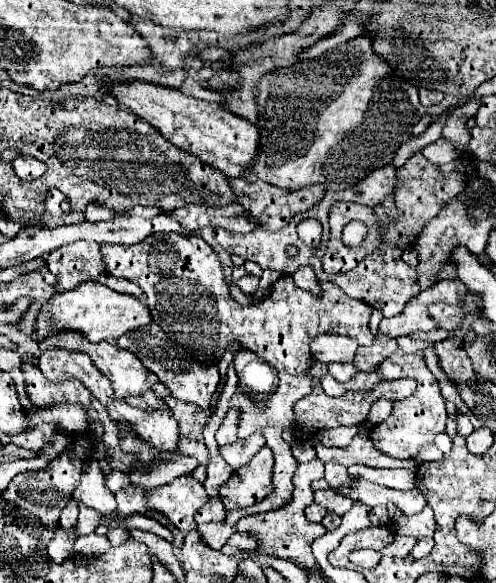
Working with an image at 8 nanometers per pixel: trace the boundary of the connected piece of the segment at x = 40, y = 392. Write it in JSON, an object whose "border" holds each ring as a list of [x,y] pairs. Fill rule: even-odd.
{"border":[[[22,363],[22,373],[26,379],[26,395],[36,409],[48,409],[58,403],[72,403],[80,405],[86,411],[90,409],[90,391],[78,381],[62,381],[50,383],[36,365]]]}

